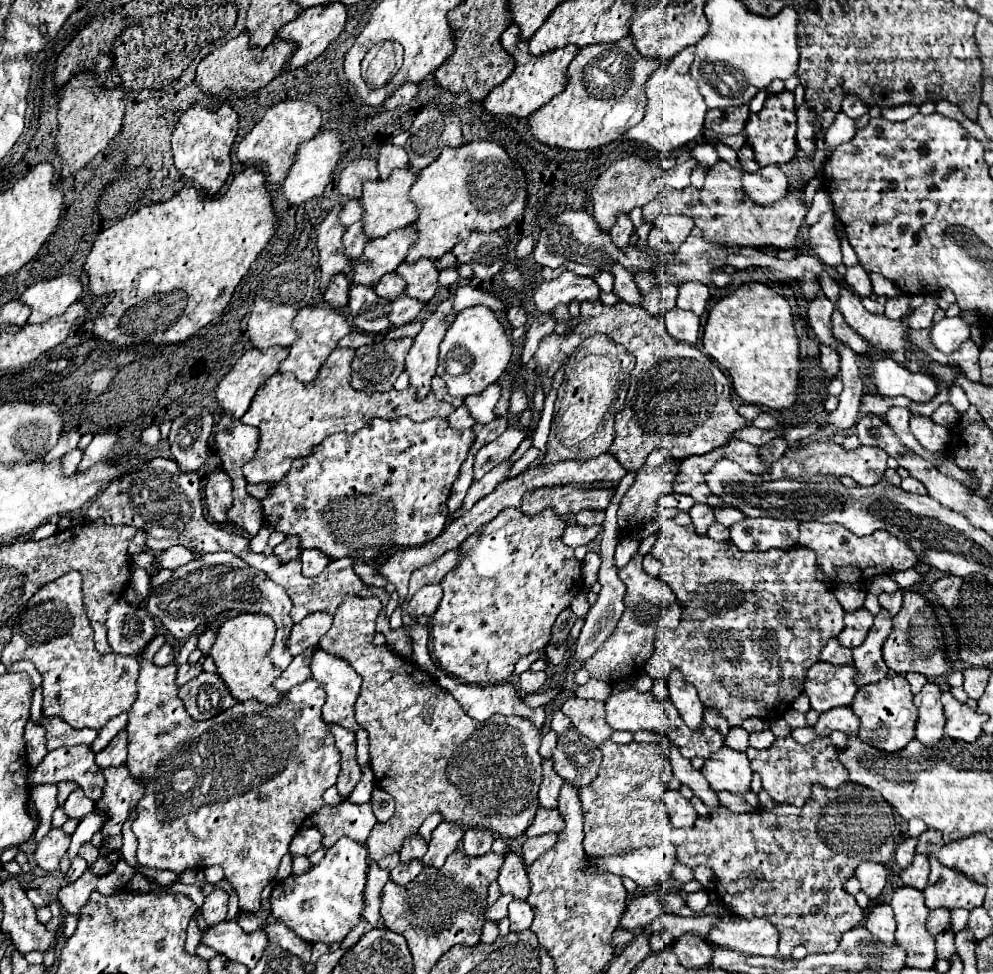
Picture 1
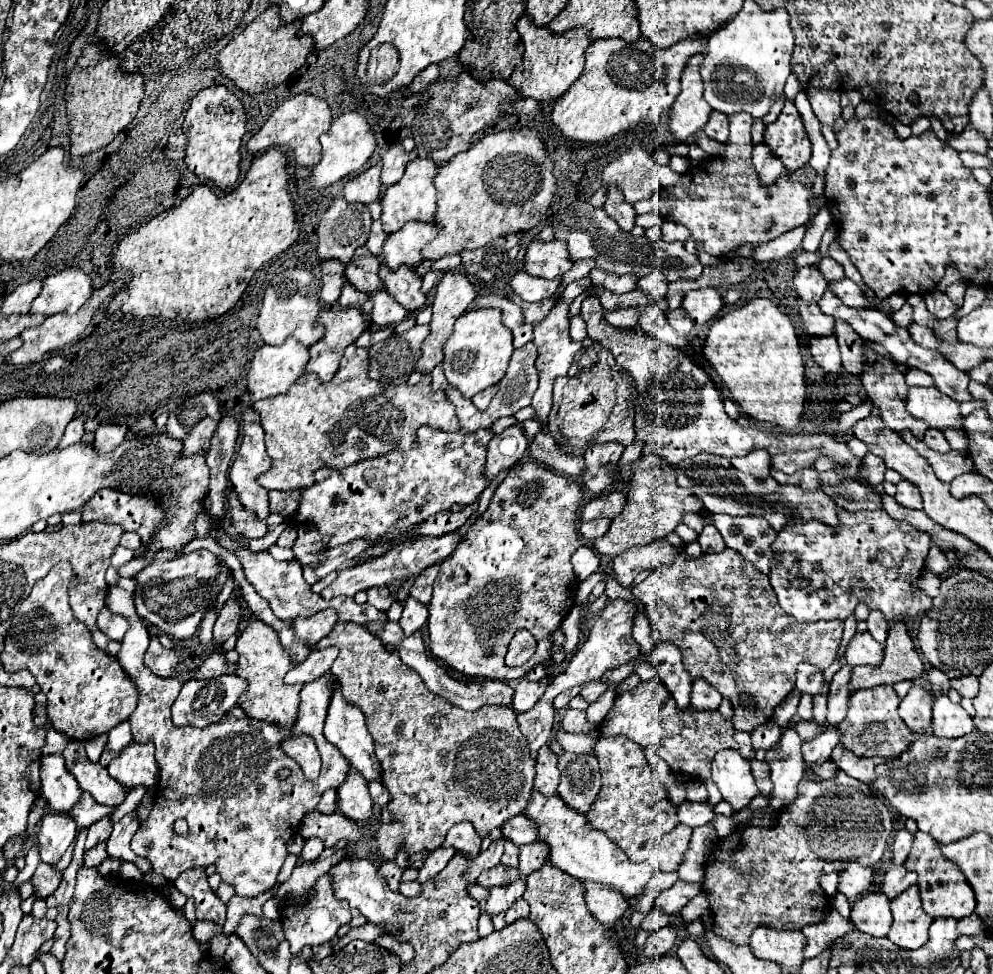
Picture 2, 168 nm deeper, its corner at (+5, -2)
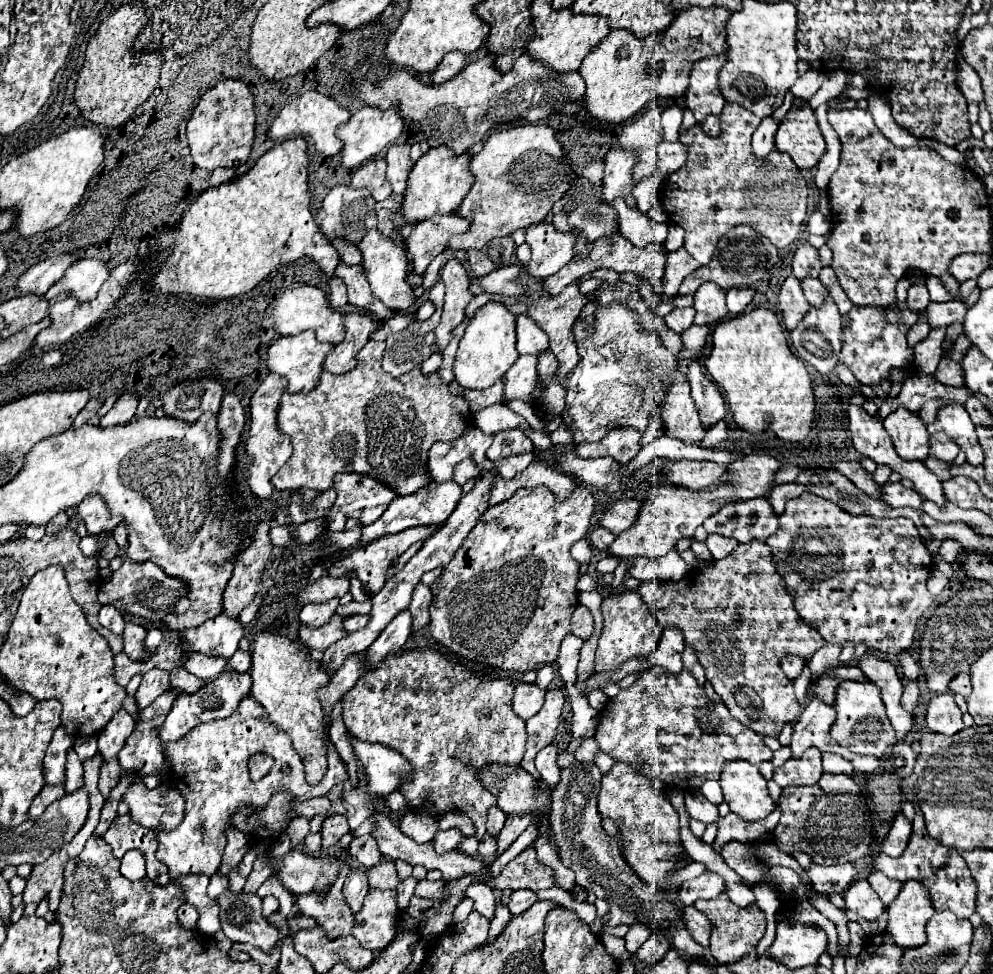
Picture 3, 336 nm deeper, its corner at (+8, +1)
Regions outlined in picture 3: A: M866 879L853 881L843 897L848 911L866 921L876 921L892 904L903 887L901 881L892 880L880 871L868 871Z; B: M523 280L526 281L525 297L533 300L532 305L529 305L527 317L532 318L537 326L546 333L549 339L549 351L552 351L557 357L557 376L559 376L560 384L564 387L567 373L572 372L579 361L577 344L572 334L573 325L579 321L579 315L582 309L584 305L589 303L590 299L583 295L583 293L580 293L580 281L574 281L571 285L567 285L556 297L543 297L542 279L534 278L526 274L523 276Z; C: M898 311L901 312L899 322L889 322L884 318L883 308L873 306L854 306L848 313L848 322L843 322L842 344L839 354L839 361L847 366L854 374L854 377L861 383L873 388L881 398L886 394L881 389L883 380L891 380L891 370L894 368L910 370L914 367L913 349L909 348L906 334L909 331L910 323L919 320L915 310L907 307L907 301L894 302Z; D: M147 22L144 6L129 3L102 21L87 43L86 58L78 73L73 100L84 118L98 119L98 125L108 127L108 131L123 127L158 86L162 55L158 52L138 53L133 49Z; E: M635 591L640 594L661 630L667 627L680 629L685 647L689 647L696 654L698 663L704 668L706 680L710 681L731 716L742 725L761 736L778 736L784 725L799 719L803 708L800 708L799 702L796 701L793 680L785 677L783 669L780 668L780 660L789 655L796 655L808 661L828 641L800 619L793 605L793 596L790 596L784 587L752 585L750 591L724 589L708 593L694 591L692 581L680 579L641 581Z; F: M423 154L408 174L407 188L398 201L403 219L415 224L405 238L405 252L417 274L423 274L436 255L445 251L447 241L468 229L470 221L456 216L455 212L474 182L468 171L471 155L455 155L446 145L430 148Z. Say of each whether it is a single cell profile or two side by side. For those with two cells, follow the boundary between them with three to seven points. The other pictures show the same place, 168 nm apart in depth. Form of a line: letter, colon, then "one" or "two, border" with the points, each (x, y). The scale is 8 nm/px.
A: two, border (867, 880), (867, 883), (885, 906)
B: one
C: one
D: one
E: one
F: two, border (454, 214), (436, 214), (414, 223)

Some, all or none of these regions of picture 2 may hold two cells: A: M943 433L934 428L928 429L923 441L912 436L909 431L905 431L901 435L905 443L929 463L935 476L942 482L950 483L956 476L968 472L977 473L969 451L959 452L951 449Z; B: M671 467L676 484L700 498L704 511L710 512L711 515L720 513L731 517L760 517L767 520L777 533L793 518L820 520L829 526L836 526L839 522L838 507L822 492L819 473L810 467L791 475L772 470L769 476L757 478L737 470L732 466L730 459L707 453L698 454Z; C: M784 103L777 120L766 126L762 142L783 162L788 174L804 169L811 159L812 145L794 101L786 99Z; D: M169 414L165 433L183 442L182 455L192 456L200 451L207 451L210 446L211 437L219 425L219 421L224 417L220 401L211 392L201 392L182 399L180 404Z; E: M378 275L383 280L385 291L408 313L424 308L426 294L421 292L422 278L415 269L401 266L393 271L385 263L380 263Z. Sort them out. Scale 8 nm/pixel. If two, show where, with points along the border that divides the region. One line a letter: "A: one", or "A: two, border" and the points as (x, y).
A: two, border (924, 441), (928, 447), (936, 451), (945, 452), (952, 449)
B: two, border (770, 474), (781, 484), (792, 484), (804, 490), (819, 489)
C: one
D: one
E: one

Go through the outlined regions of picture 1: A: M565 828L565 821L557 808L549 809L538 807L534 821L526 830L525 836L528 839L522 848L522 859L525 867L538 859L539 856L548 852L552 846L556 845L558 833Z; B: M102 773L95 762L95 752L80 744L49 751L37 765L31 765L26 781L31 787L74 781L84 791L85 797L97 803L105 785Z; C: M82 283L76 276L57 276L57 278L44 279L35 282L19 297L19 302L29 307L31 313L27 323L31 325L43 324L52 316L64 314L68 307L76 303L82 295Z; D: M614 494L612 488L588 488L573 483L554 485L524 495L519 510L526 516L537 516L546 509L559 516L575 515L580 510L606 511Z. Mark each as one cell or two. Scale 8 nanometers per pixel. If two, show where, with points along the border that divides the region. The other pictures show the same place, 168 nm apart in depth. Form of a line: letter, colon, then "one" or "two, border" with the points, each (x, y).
A: two, border (556, 834), (554, 832), (547, 832), (528, 837)
B: one
C: one
D: one

